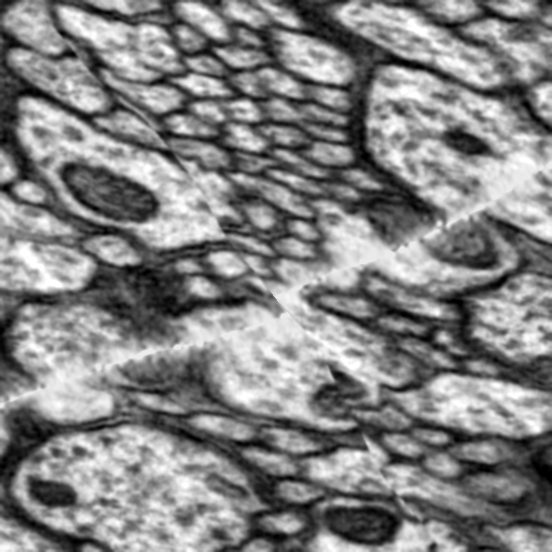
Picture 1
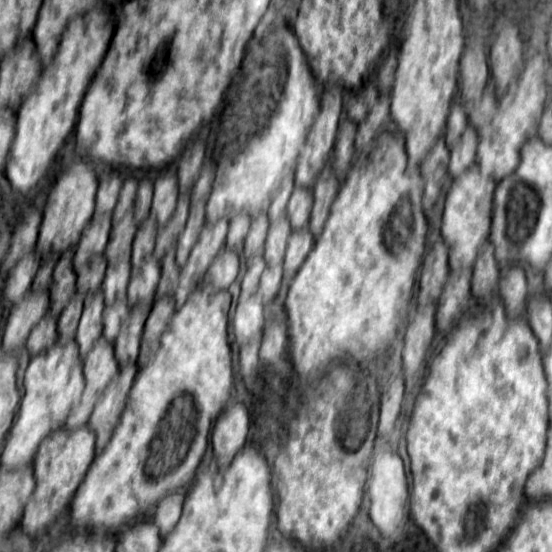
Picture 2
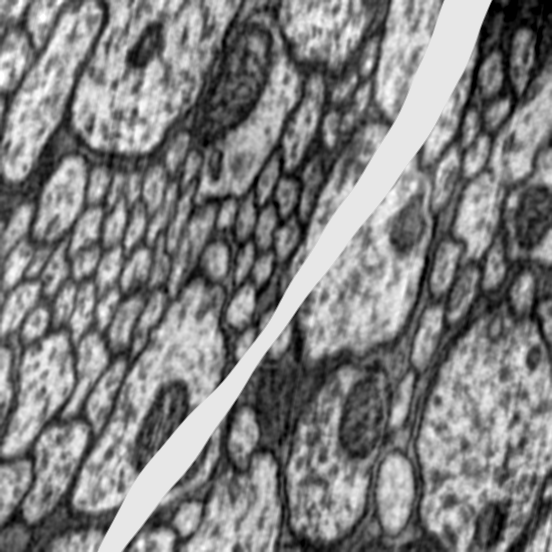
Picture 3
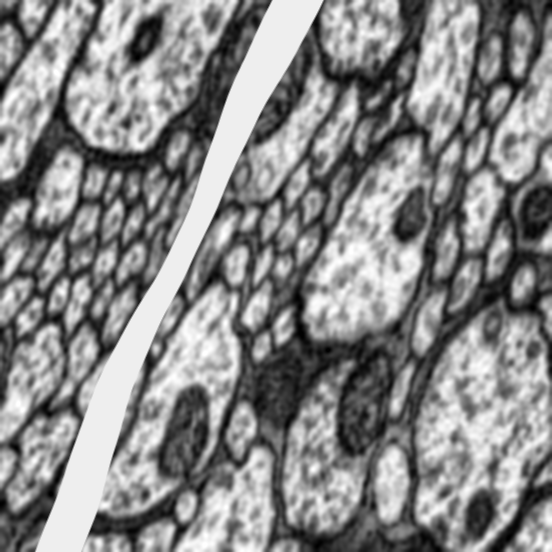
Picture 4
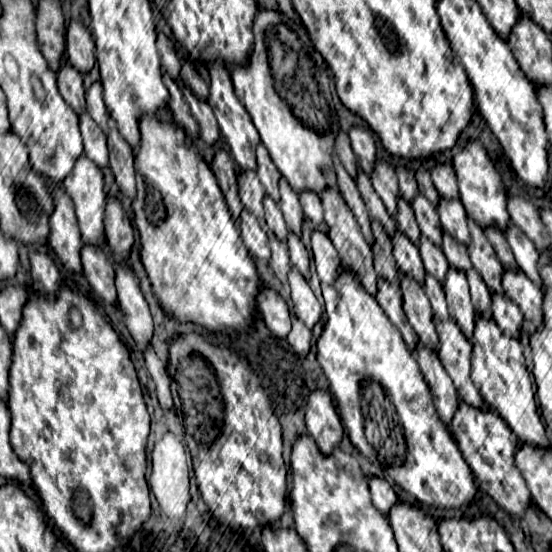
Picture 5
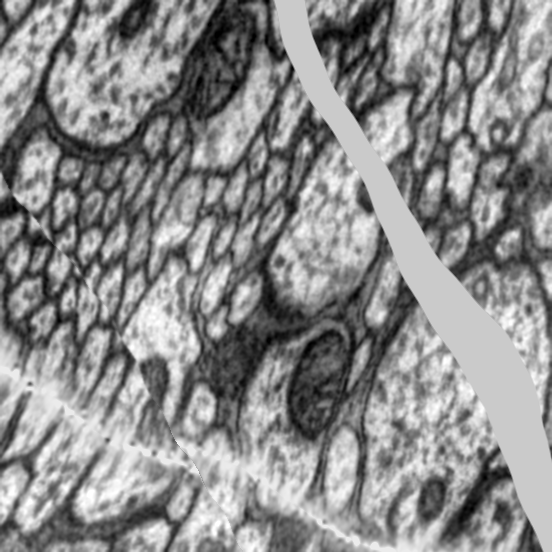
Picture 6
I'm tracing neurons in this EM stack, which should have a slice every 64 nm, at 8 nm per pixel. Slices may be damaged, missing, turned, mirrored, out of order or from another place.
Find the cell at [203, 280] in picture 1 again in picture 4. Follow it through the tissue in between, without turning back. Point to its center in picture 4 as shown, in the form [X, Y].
[286, 326]

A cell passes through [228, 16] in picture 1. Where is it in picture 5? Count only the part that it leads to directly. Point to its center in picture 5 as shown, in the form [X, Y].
[525, 255]

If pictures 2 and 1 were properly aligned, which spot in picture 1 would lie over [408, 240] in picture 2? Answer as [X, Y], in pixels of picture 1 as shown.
[332, 413]

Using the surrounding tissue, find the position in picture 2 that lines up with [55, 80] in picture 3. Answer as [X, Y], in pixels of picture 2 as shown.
[63, 85]

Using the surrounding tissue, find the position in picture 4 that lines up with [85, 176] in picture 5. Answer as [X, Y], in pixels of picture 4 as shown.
[481, 181]

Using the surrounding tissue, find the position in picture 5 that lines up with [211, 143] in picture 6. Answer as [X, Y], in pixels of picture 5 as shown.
[312, 151]

